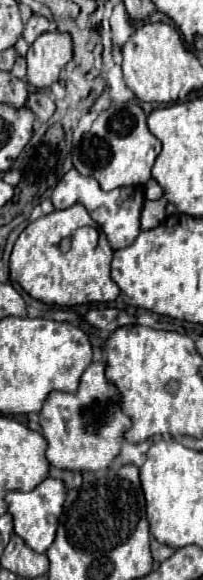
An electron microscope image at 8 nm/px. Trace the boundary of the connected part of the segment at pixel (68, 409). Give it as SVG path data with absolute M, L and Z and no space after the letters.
M91 363L85 369L75 393L51 391L43 409L39 411L39 425L47 441L49 463L67 471L107 469L113 457L119 453L123 433L127 427L131 427L131 419L119 409L119 401L119 393L105 379L103 363Z

